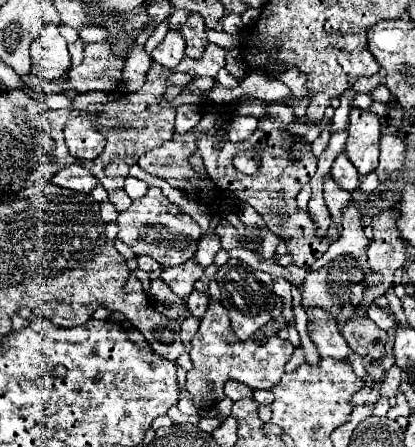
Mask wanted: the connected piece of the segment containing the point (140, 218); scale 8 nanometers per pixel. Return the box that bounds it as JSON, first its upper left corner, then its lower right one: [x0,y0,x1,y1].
[117,186,203,268]

